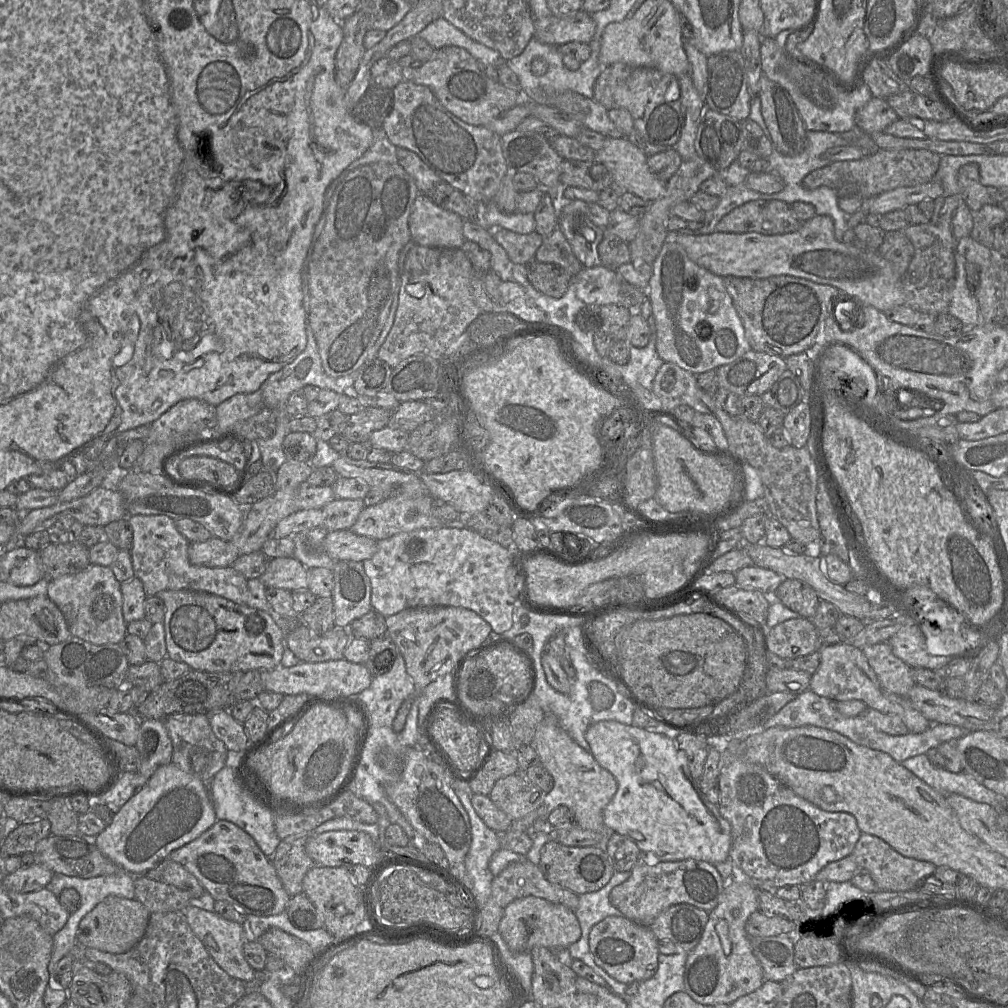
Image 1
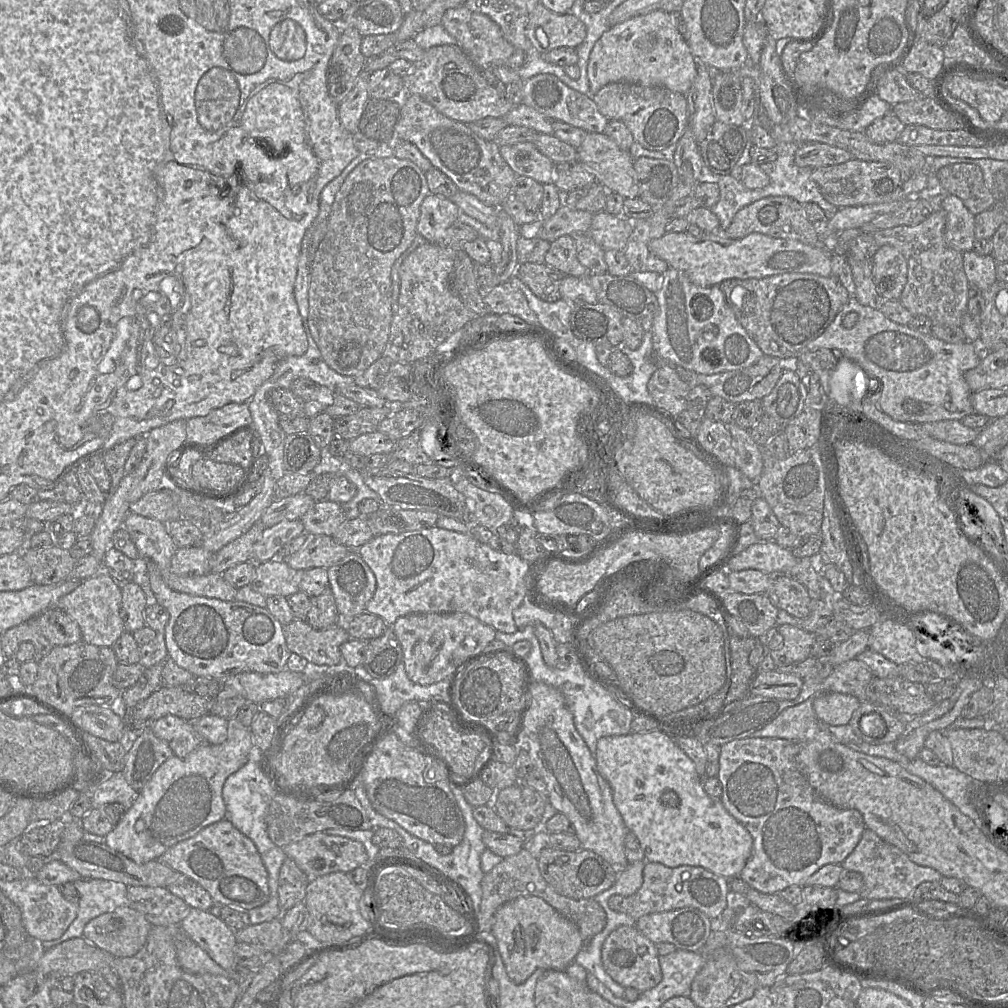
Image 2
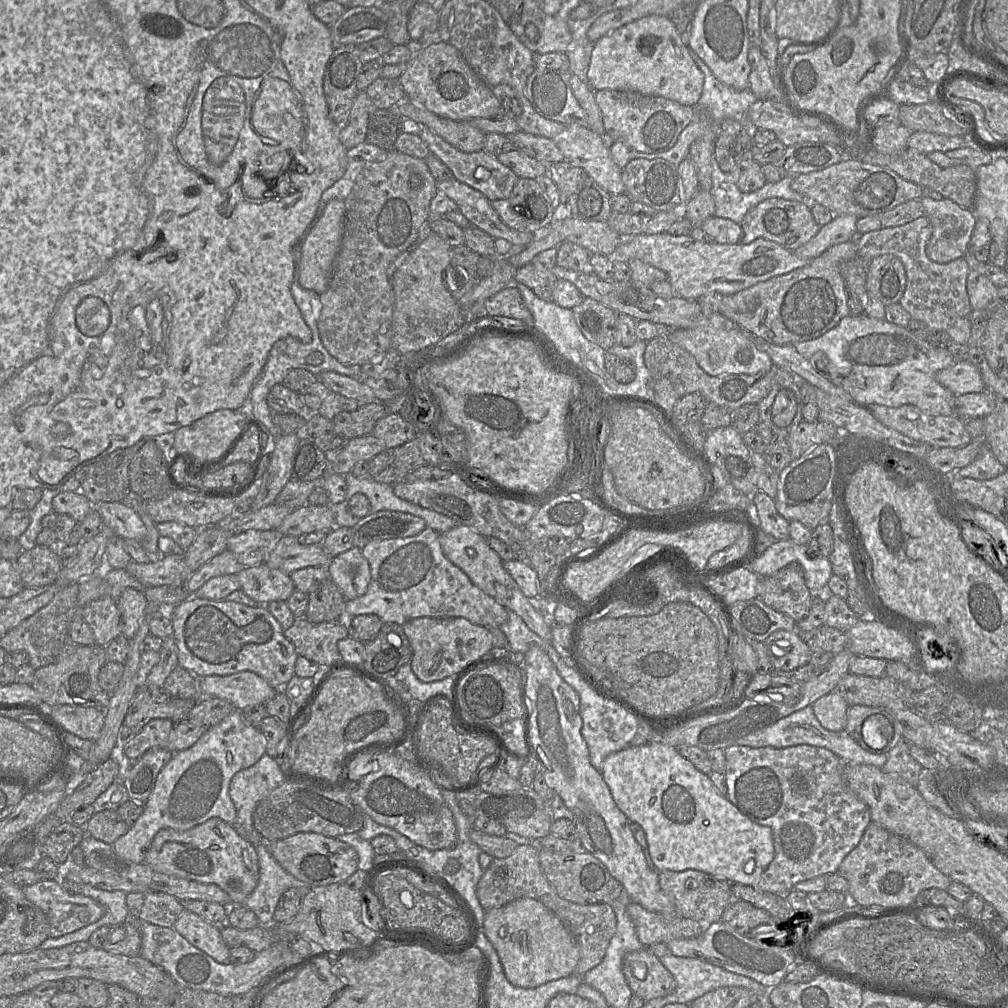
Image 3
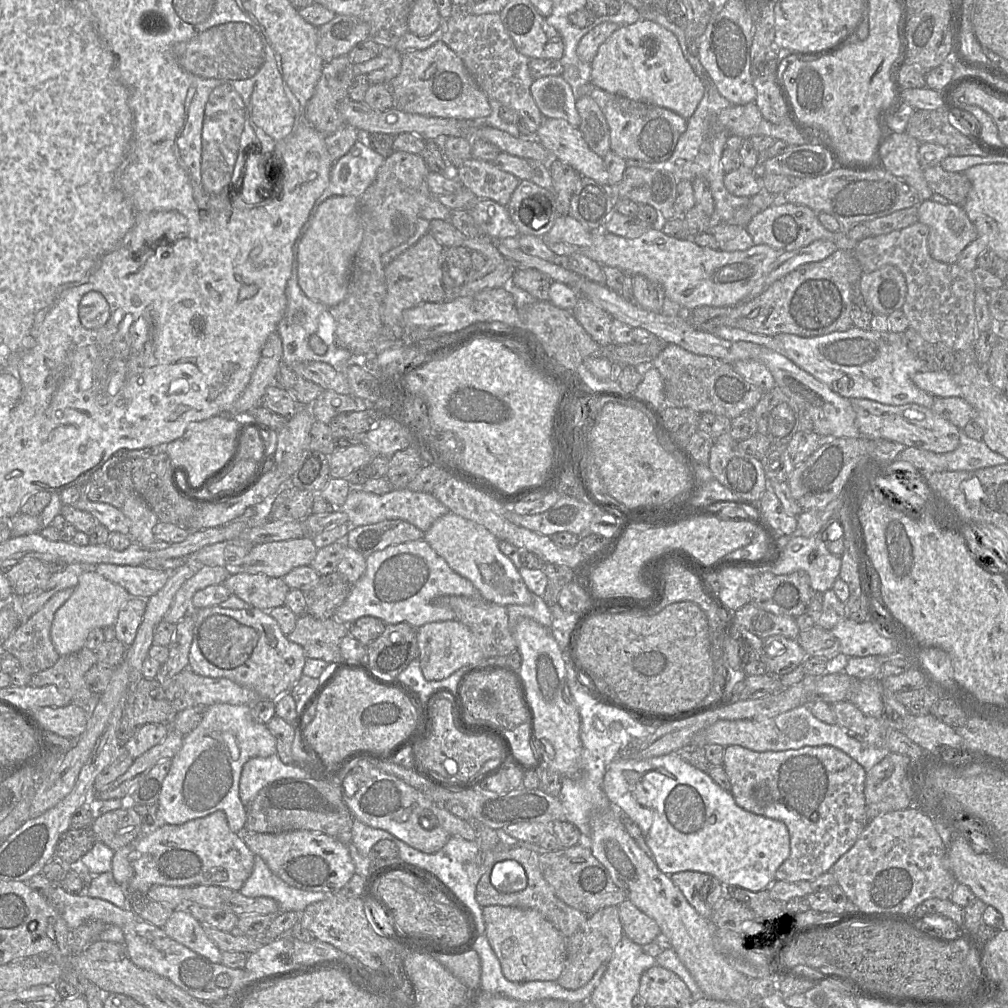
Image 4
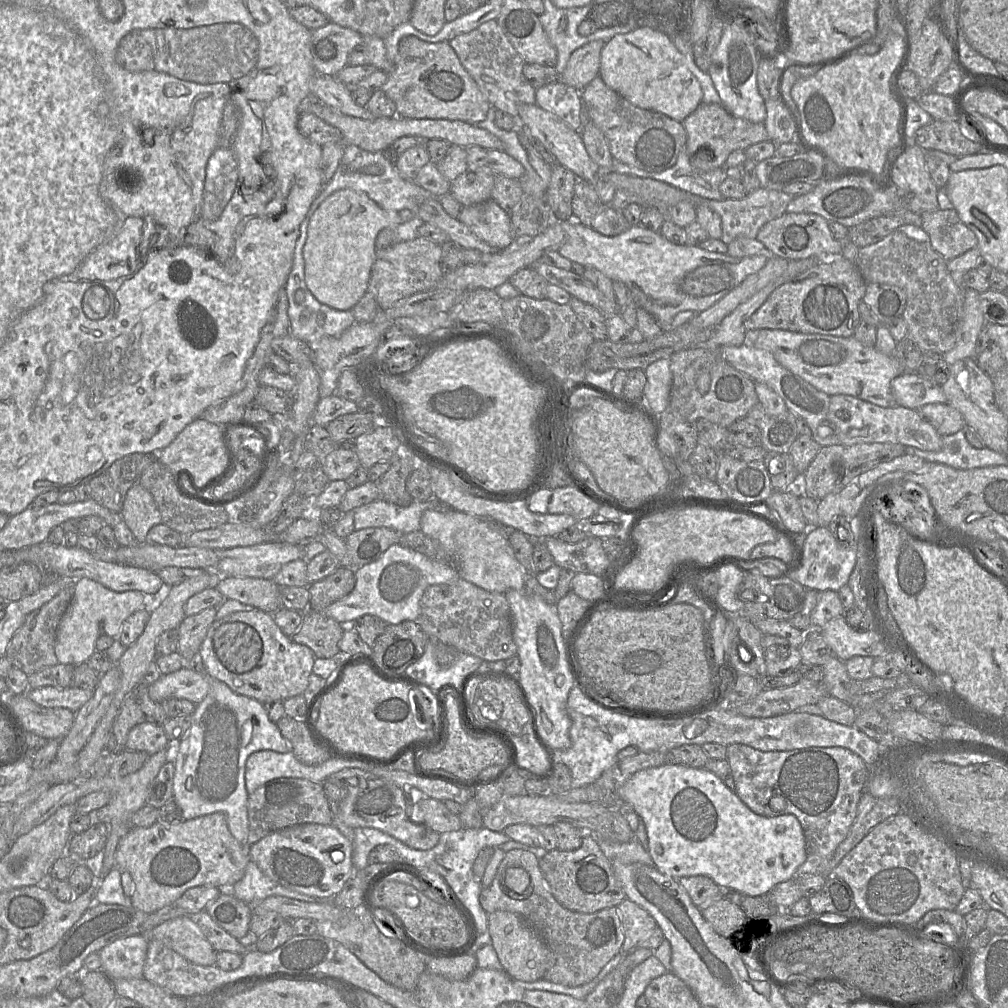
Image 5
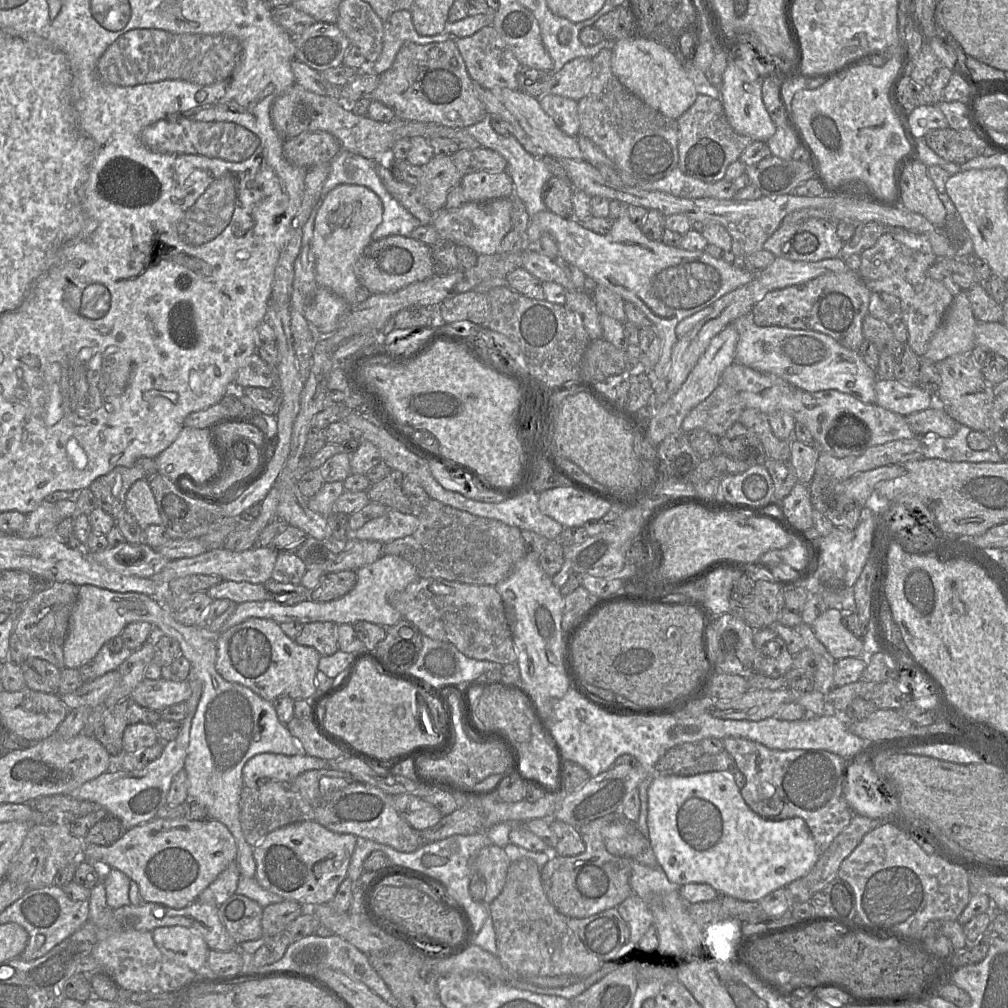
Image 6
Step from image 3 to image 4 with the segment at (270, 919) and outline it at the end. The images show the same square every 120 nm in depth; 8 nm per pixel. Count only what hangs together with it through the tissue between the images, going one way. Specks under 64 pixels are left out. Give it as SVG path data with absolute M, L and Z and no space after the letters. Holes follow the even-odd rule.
M254 856L254 868L250 877L245 881L244 885L240 889L240 894L248 898L254 897L269 897L274 899L278 906L279 912L294 911L296 913L302 913L306 907L315 902L323 901L327 899L331 894L325 892L313 892L305 891L293 886L288 885L277 875L275 875L265 861L260 857Z

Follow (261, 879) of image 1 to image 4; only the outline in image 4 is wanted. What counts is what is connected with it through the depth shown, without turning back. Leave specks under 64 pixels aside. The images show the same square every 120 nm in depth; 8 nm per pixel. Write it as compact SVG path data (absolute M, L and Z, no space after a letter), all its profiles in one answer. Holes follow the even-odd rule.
M216 811L206 817L197 818L181 825L166 824L146 831L134 843L129 860L134 874L126 886L128 895L145 895L153 885L174 887L221 886L240 891L254 868L254 854L247 847L241 833L234 833L228 825L225 812Z

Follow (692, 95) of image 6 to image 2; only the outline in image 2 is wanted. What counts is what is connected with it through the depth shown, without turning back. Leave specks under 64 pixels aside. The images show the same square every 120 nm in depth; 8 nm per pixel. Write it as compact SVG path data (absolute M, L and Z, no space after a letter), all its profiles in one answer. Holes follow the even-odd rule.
M662 10L652 11L611 26L597 40L588 61L589 96L593 97L602 87L615 82L663 87L686 95L696 78L697 64L697 59L692 54L688 43L677 29L673 15Z

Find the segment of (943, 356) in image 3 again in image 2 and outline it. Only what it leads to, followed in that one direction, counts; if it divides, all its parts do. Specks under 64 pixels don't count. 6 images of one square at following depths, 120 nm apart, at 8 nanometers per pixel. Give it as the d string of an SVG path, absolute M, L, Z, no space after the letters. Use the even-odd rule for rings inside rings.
M851 296L825 331L806 346L807 351L823 348L837 353L841 366L849 366L856 371L850 371L848 374L850 379L854 378L854 383L860 386L866 382L868 391L871 393L878 391L880 386L877 406L895 421L917 424L943 420L961 421L967 415L975 413L971 404L972 392L965 381L964 374L978 366L981 361L982 351L977 343L965 341L964 343L950 344L931 334L924 335L907 325L891 321L879 309L864 306L858 302L855 296ZM850 312L858 314L858 321L852 328L844 328L843 318Z

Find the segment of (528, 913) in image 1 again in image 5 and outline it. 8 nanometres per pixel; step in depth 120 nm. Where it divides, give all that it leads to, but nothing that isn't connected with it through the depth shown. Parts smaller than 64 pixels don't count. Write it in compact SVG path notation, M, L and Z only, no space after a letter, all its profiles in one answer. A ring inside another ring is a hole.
M502 910L490 913L488 931L500 963L512 979L524 982L543 979L546 971L553 965L553 956L544 941L518 915Z

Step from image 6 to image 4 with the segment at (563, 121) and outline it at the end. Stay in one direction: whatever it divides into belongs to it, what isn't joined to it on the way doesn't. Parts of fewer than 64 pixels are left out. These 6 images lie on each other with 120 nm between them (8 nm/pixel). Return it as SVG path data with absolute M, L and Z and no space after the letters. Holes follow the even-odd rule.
M562 75L535 79L531 95L545 118L563 119L579 128L581 118L576 108L576 95Z

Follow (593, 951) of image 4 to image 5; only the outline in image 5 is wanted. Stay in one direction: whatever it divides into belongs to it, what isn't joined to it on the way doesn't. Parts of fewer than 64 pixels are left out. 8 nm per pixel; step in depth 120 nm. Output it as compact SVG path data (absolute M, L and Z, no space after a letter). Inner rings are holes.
M525 850L505 853L492 884L483 888L479 901L488 914L502 910L518 915L539 935L553 956L553 965L546 971L543 979L553 983L568 987L589 983L612 958L620 954L624 942L617 907L592 914L566 909L548 889L539 859Z

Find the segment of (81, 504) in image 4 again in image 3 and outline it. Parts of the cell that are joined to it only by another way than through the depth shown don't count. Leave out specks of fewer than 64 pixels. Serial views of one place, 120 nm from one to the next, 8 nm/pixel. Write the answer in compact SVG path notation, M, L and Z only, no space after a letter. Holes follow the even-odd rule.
M102 502L93 505L104 525L115 535L123 539L134 539L138 542L146 536L146 527L140 516L123 502Z

